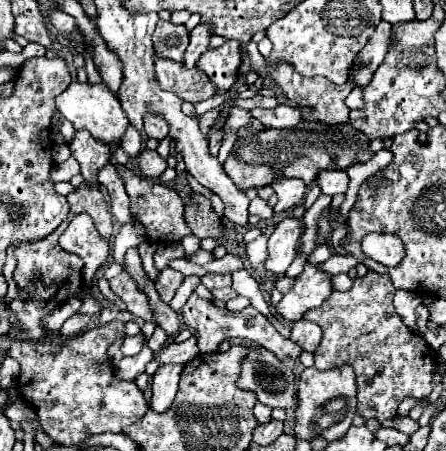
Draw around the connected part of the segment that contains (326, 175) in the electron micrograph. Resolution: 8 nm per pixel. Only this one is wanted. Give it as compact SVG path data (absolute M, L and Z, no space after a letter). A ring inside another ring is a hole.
M322 171L316 179L324 195L336 195L336 193L346 193L348 189L348 173L346 171Z

